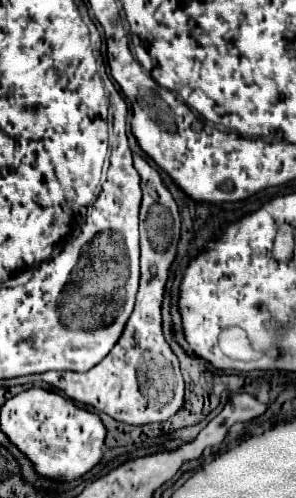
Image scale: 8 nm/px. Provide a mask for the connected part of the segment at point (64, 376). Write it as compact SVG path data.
M135 155L135 169L141 175L143 203L141 203L141 285L137 293L135 311L129 317L125 331L111 353L87 373L49 371L33 375L31 381L49 383L65 391L71 399L91 405L97 411L111 415L113 419L129 425L159 423L171 417L183 405L183 377L179 361L165 341L161 327L161 305L165 297L165 283L171 263L177 255L179 241L179 211L175 199L165 189L159 173L149 167L145 159Z

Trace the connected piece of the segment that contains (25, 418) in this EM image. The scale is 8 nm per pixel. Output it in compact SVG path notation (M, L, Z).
M33 387L11 397L1 409L1 429L35 463L39 475L71 481L99 463L105 449L105 427L97 413L77 407L71 399Z

